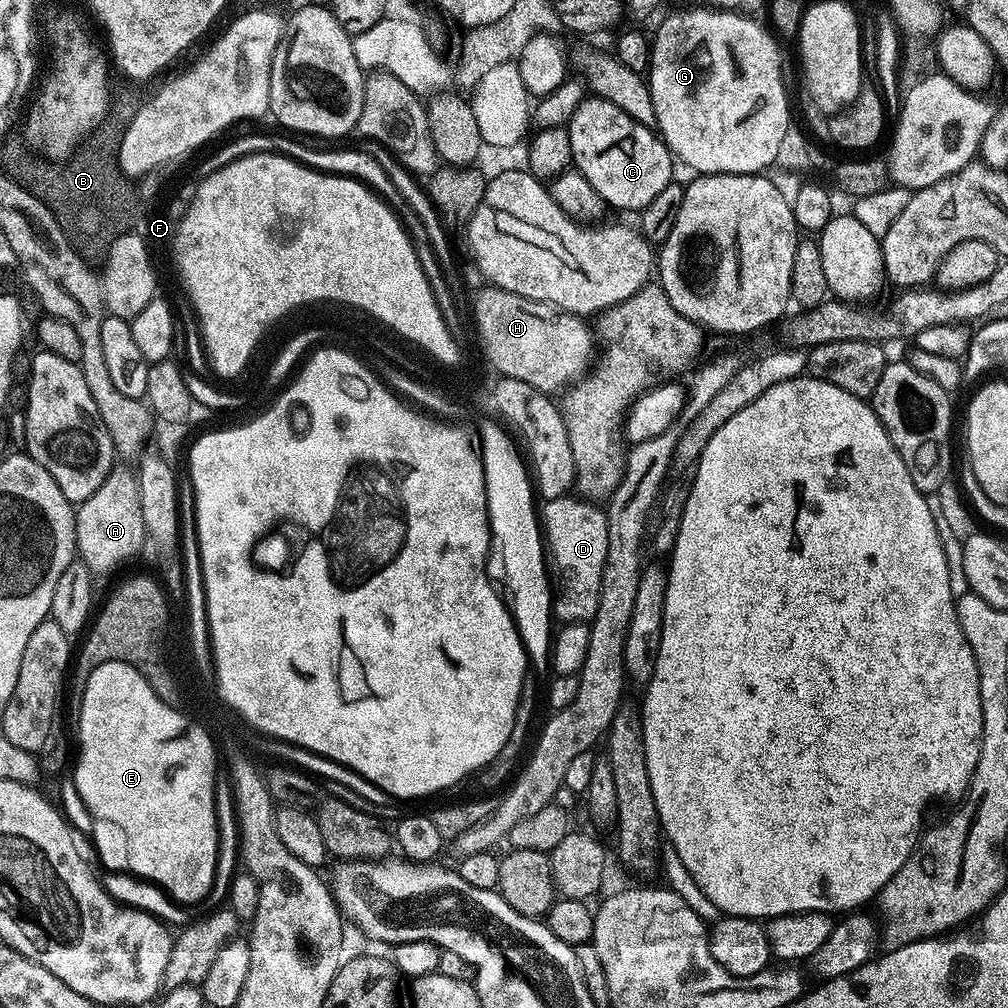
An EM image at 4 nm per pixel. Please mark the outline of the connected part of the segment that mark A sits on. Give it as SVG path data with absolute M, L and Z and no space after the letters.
M113 467L111 474L76 508L76 546L79 559L93 573L112 572L119 564L127 562L146 544L139 502L137 473L128 468Z

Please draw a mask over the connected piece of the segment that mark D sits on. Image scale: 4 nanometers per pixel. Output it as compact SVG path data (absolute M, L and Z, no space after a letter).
M572 494L543 501L539 509L538 519L550 553L550 564L556 567L552 611L561 625L588 624L596 617L602 590L602 570L606 566L604 513L603 507Z

